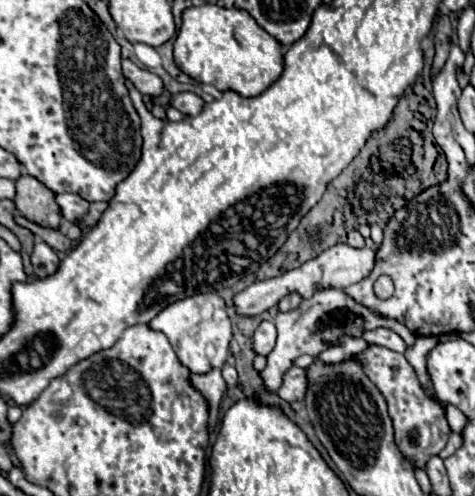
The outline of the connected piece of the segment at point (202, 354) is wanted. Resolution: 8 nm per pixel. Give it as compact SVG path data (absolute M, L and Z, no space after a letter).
M196 294L184 300L178 300L164 308L150 324L152 330L162 332L172 344L176 356L184 366L188 366L194 374L210 372L212 368L220 368L228 358L228 346L232 340L230 318L226 314L224 300L216 294Z

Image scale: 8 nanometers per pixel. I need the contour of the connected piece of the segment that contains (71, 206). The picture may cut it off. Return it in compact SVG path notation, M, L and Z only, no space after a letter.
M56 194L56 204L60 206L60 212L68 222L76 222L80 216L88 212L88 206L90 206L78 194Z

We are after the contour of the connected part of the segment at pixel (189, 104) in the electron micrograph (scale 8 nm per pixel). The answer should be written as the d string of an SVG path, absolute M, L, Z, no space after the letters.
M180 92L180 94L174 94L170 98L170 106L174 106L176 110L180 110L182 114L190 114L190 116L196 116L200 112L200 108L204 106L202 98L192 94L192 92Z

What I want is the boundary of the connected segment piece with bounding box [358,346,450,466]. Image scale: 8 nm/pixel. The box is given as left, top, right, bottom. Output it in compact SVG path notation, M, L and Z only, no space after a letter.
M370 346L368 350L360 352L358 358L362 360L364 370L368 372L368 376L372 376L372 382L380 388L380 392L388 402L388 412L394 422L394 434L400 452L406 458L412 458L416 466L424 466L430 456L438 454L446 446L446 440L450 436L444 406L430 400L424 394L414 374L414 368L408 364L404 354L398 354L382 346Z

